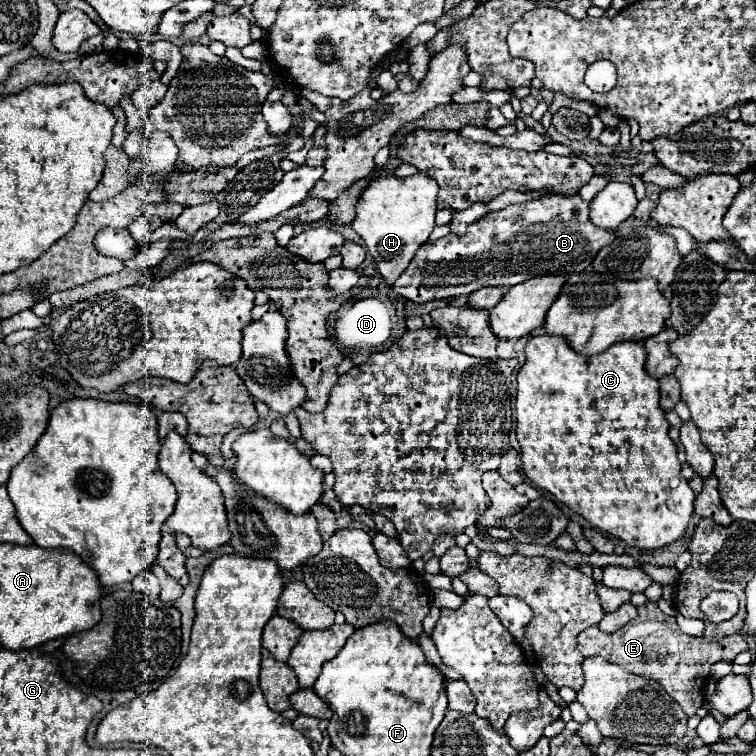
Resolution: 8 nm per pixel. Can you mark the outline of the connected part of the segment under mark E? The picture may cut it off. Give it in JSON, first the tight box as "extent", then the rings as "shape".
{"extent":[577,602,747,718],"shape":[[[647,602],[637,610],[639,610],[637,618],[613,634],[601,632],[595,626],[583,630],[577,636],[579,654],[585,658],[603,656],[605,660],[621,666],[623,670],[627,670],[631,674],[657,680],[663,686],[663,690],[683,708],[687,718],[691,718],[705,702],[703,688],[705,688],[705,682],[709,678],[711,664],[721,662],[721,660],[733,662],[733,658],[739,652],[747,650],[745,636],[743,634],[731,634],[719,642],[705,642],[701,638],[683,634],[679,630],[675,618],[665,616],[655,602]]]}

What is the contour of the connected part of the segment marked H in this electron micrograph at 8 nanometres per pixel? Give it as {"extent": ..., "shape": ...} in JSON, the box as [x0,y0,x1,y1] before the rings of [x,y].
{"extent":[351,174,439,284],"shape":[[[413,174],[407,178],[399,176],[377,176],[367,192],[361,194],[357,202],[357,216],[351,222],[355,232],[363,238],[363,244],[373,258],[377,272],[387,284],[393,284],[399,274],[409,266],[419,246],[429,240],[429,234],[435,226],[437,210],[437,192],[439,184],[427,174]]]}

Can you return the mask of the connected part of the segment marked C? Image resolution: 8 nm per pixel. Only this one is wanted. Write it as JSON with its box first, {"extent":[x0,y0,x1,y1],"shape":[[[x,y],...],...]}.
{"extent":[515,334,695,550],"shape":[[[543,334],[543,336],[529,338],[529,342],[525,346],[525,354],[527,354],[527,360],[521,366],[521,370],[517,372],[517,400],[515,400],[515,410],[517,410],[515,434],[517,434],[519,446],[521,446],[521,468],[523,468],[525,476],[537,488],[551,492],[559,502],[569,506],[575,514],[583,516],[587,522],[591,522],[599,530],[603,530],[615,538],[621,538],[625,544],[629,544],[633,548],[655,550],[655,548],[663,548],[663,546],[677,542],[685,534],[689,520],[693,516],[695,494],[687,486],[687,480],[681,476],[681,462],[677,460],[677,448],[667,434],[669,424],[665,420],[663,410],[659,408],[659,382],[655,378],[647,376],[647,370],[645,370],[645,358],[647,358],[645,348],[639,342],[617,342],[611,348],[607,348],[603,354],[581,356],[581,354],[573,352],[565,344],[563,338]]]}

